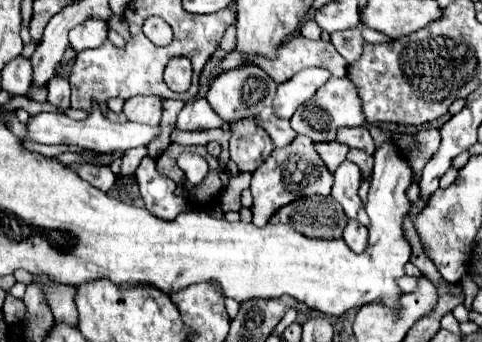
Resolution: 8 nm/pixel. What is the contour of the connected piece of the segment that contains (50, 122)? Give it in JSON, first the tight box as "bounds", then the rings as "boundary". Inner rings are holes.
{"bounds":[26,108,162,154],"boundary":[[[96,108],[86,120],[72,120],[66,114],[38,114],[32,116],[28,120],[28,130],[26,130],[26,138],[30,142],[42,142],[42,144],[68,144],[68,146],[80,146],[86,150],[96,150],[100,154],[106,152],[124,152],[130,148],[138,148],[138,146],[148,146],[156,136],[160,136],[162,126],[148,126],[148,124],[136,124],[136,122],[124,122],[124,124],[114,124],[108,122],[100,108]]]}

